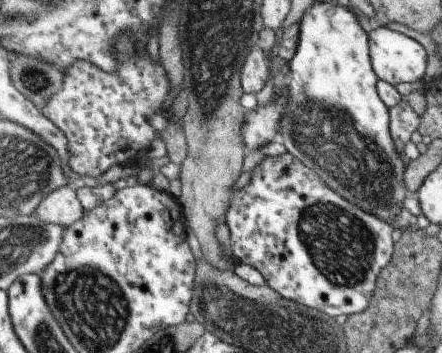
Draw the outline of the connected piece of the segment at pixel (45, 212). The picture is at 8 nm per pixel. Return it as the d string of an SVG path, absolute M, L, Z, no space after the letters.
M64 186L53 191L35 211L42 221L69 226L78 223L84 217L84 207L76 197L76 190Z

